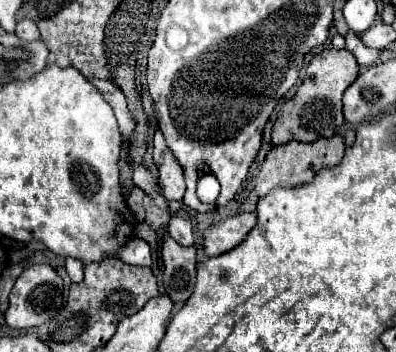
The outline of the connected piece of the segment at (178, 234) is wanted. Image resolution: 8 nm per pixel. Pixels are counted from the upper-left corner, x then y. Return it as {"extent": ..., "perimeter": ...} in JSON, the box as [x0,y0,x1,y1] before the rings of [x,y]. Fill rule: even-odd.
{"extent":[168,217,194,247],"perimeter":[[[172,217],[170,223],[168,223],[168,233],[170,233],[170,237],[172,237],[174,241],[178,241],[182,247],[194,245],[194,231],[192,231],[190,221],[186,221],[186,219]]]}

